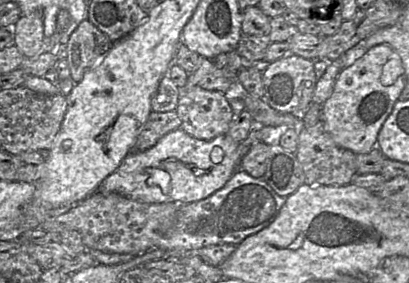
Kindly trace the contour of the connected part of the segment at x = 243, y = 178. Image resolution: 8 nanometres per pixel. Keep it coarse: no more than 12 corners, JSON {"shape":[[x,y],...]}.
{"shape":[[238,169],[180,205],[163,250],[221,265],[286,197]]}

